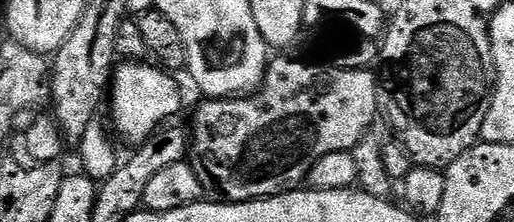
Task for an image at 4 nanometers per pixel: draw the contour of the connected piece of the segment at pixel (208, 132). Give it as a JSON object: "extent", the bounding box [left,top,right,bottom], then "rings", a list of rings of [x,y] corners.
{"extent":[190,55,380,203],"rings":[[[276,55],[268,62],[268,72],[264,74],[264,83],[251,95],[243,97],[217,97],[215,99],[201,100],[196,114],[190,124],[190,164],[192,170],[202,183],[205,194],[219,199],[224,203],[242,203],[243,201],[261,201],[263,197],[277,197],[283,193],[294,193],[307,182],[310,167],[322,159],[322,155],[330,155],[330,151],[351,151],[373,128],[378,121],[380,98],[378,96],[378,77],[367,69],[339,69],[327,63],[320,65],[307,65],[304,61],[291,61],[288,55]]]}

